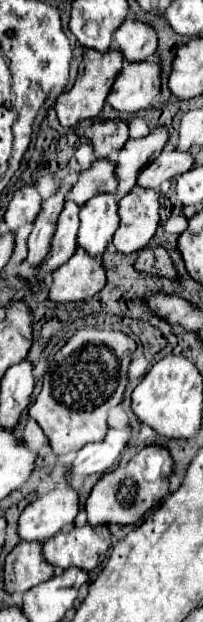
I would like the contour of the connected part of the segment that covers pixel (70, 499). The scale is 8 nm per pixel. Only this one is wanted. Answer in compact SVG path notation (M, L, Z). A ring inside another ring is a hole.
M64 478L58 486L28 504L18 520L18 536L28 542L46 542L58 534L66 524L72 524L78 514L78 494L68 486Z

